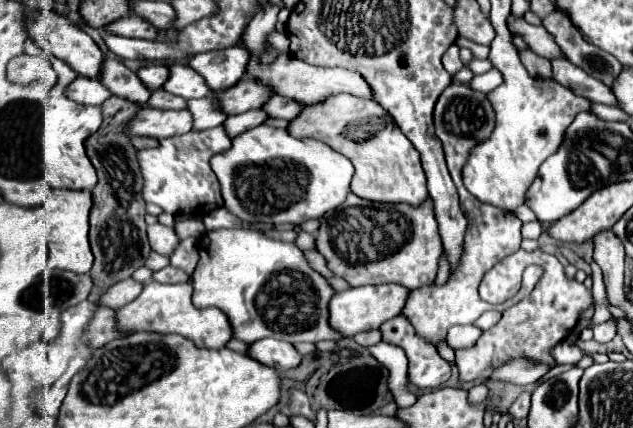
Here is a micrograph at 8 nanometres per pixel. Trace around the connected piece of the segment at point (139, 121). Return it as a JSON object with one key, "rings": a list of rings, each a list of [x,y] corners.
{"rings":[[[143,110],[129,122],[129,132],[135,136],[169,138],[185,134],[193,128],[193,116],[189,110]]]}

